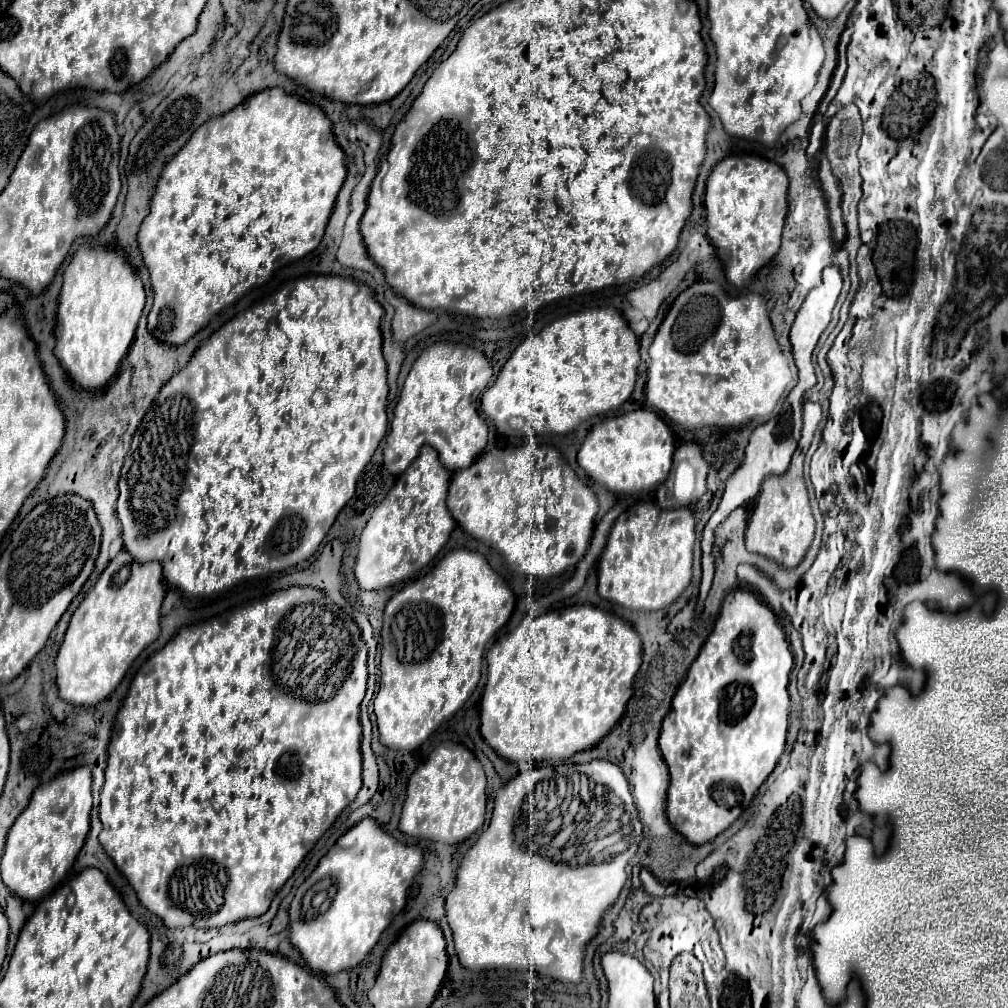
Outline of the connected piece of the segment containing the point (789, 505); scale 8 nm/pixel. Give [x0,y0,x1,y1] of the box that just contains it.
[745,400,821,568]

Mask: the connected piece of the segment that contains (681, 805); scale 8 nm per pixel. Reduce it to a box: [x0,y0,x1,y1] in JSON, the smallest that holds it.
[659,588,793,844]

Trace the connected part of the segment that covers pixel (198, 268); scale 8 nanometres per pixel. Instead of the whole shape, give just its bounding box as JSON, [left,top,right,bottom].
[137,88,345,346]

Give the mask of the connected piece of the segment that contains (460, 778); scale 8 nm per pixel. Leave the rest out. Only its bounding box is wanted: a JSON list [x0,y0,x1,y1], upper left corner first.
[399,744,485,844]

